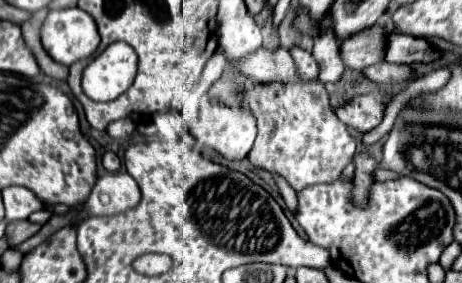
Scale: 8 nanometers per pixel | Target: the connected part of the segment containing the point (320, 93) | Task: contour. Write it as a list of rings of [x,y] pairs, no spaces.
[[[243,78],[239,88],[245,90],[245,102],[255,114],[259,128],[249,152],[253,166],[281,174],[293,190],[333,182],[341,176],[355,154],[355,140],[331,110],[323,84],[257,84]]]

